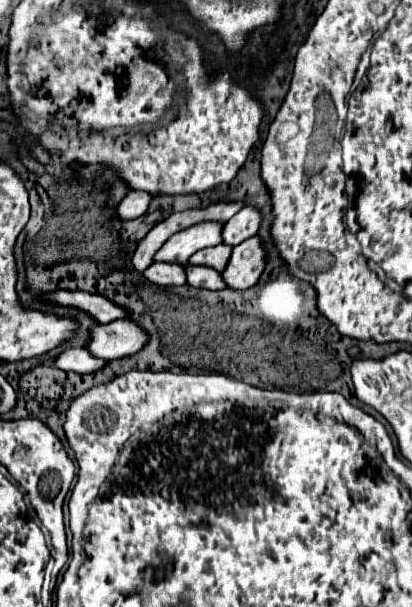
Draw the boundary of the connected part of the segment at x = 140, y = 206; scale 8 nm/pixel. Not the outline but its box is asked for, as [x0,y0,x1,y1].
[115,190,153,220]

